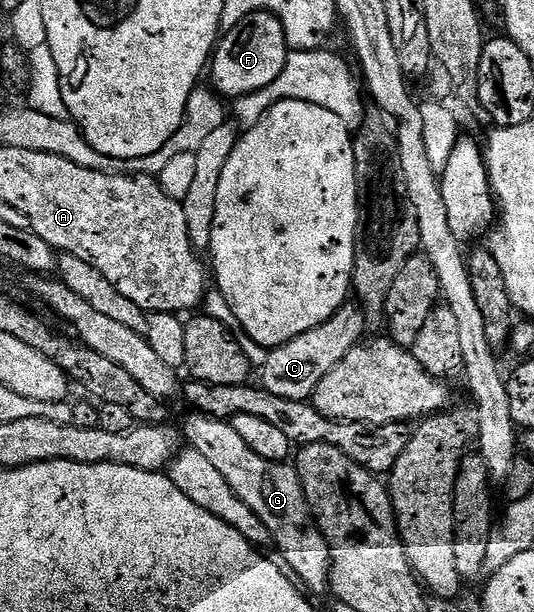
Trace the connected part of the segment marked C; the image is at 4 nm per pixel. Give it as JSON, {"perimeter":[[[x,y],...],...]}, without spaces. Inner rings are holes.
{"perimeter":[[[343,305],[328,321],[316,325],[316,329],[308,329],[308,333],[300,333],[300,337],[273,348],[260,365],[261,387],[268,393],[276,393],[276,397],[288,397],[288,401],[309,400],[313,396],[316,385],[328,373],[332,373],[338,362],[353,347],[358,346],[363,338],[362,329],[368,322],[367,316],[361,306],[350,306]]]}

